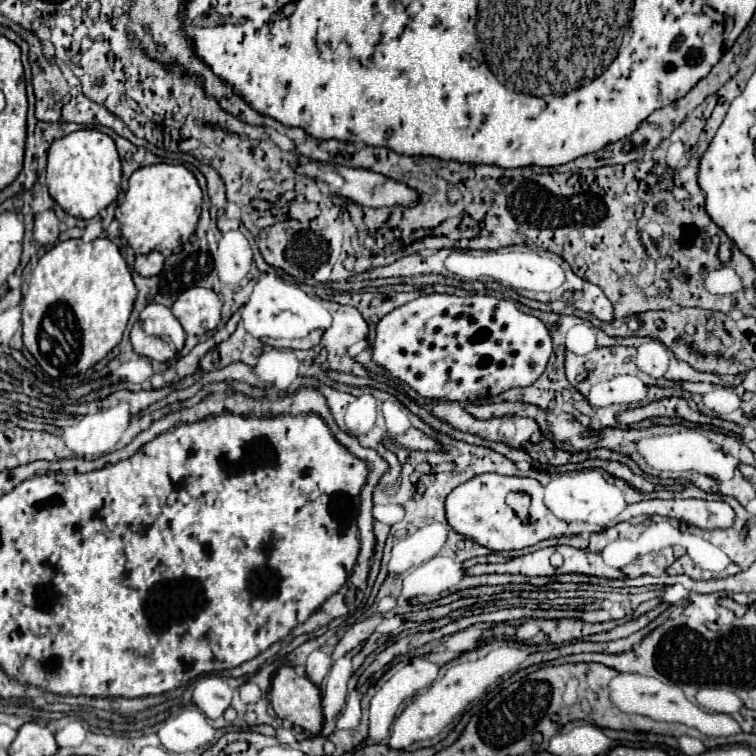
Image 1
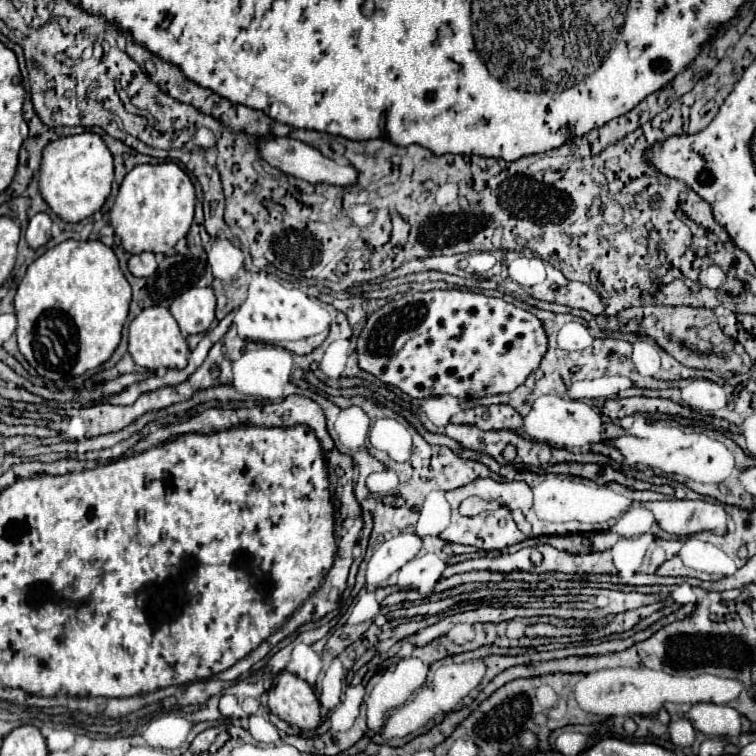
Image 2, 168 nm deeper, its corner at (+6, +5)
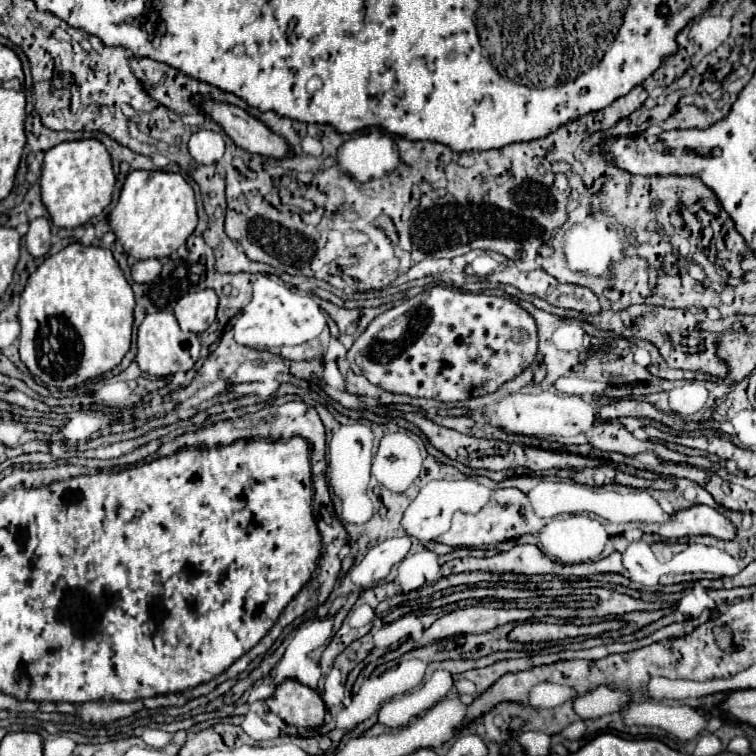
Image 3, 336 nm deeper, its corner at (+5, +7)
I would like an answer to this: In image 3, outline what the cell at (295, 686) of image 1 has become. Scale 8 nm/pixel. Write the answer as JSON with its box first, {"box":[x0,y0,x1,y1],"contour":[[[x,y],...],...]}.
{"box":[265,680,325,728],"contour":[[[285,680],[279,684],[275,694],[267,698],[265,704],[285,724],[297,728],[319,728],[325,718],[325,704],[321,696],[295,680]]]}

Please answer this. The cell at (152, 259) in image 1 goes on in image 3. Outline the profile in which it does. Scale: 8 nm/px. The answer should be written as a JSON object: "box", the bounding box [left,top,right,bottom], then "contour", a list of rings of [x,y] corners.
{"box":[131,258,161,284],"contour":[[[149,258],[149,260],[139,260],[135,262],[135,266],[131,268],[131,276],[137,284],[149,284],[153,282],[161,272],[161,264],[159,260],[155,258]]]}

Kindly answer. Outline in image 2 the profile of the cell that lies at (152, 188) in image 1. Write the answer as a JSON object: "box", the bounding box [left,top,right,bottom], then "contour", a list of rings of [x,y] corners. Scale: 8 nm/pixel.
{"box":[110,164,194,254],"contour":[[[140,164],[124,176],[116,202],[110,208],[110,224],[120,236],[124,250],[128,250],[130,254],[166,254],[178,244],[180,238],[188,234],[194,218],[194,202],[194,184],[178,164]]]}

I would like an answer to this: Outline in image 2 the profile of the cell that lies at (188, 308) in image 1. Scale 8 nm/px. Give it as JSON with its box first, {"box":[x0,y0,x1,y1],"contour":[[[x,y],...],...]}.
{"box":[170,288,216,334],"contour":[[[190,288],[170,304],[182,334],[202,334],[214,322],[216,296],[212,288]]]}

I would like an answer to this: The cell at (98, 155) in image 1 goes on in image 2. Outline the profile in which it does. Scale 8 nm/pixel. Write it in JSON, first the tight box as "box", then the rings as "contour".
{"box":[40,132,114,222],"contour":[[[82,132],[50,142],[40,164],[40,194],[54,214],[66,222],[80,222],[102,208],[114,180],[112,154],[94,132]]]}

